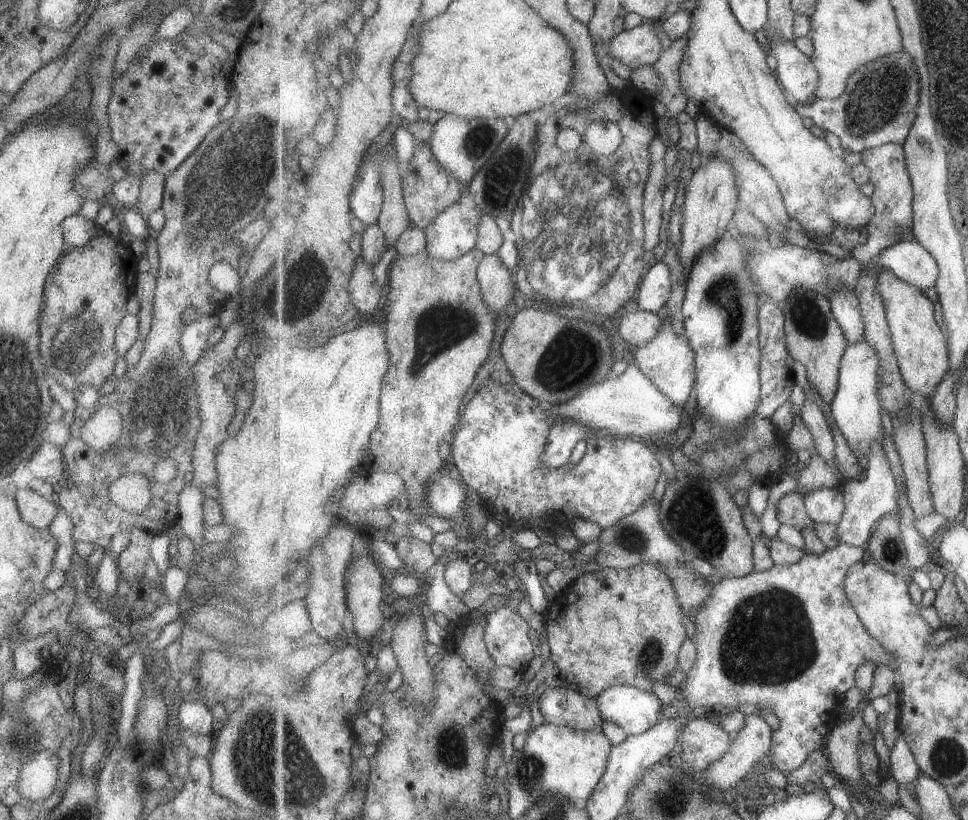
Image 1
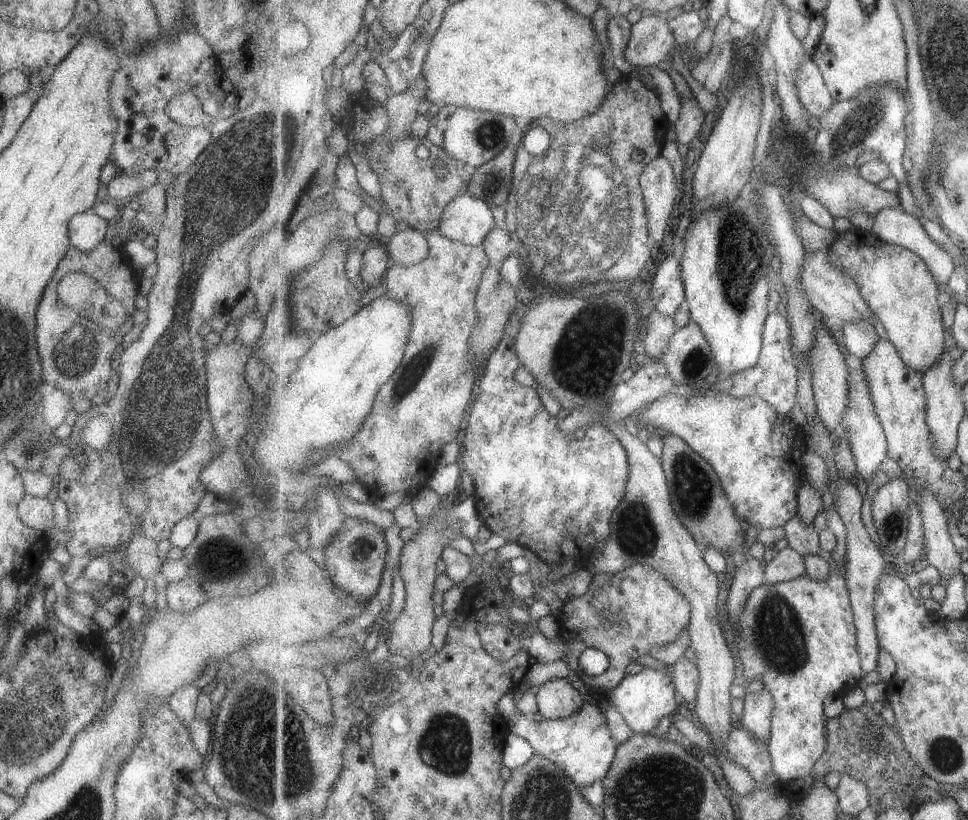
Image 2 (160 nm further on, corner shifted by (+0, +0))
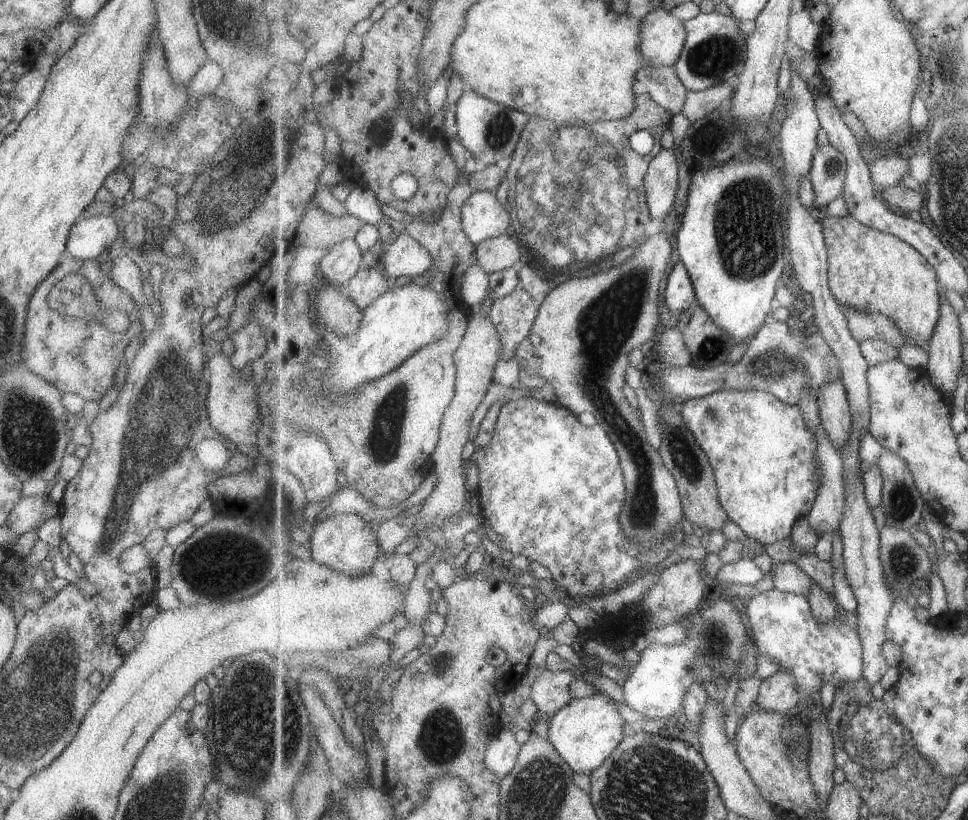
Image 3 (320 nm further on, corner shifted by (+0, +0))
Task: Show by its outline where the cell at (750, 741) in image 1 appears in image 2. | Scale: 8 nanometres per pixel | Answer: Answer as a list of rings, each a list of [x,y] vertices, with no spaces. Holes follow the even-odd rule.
[[[771,689],[748,693],[743,715],[737,725],[748,730],[758,741],[769,742],[777,703]]]

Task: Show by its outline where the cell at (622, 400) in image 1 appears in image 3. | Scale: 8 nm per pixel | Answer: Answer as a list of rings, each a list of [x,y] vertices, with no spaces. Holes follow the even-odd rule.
[[[726,390],[684,400],[682,415],[709,457],[715,471],[719,498],[730,520],[745,532],[747,538],[759,540],[765,545],[789,539],[795,523],[812,511],[822,483],[816,455],[816,434],[807,427],[802,408],[798,404],[787,404],[762,390]]]

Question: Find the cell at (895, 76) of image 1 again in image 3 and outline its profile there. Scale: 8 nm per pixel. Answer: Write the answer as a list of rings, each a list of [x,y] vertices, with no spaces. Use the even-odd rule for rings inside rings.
[[[831,143],[819,147],[819,151],[814,156],[810,177],[817,195],[814,202],[815,214],[822,217],[826,206],[844,191],[848,160]]]

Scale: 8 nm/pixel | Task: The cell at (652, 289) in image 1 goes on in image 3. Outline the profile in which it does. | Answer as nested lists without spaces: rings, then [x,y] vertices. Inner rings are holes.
[[[679,261],[670,272],[664,294],[664,302],[673,312],[690,312],[697,304],[696,290],[683,261]]]

